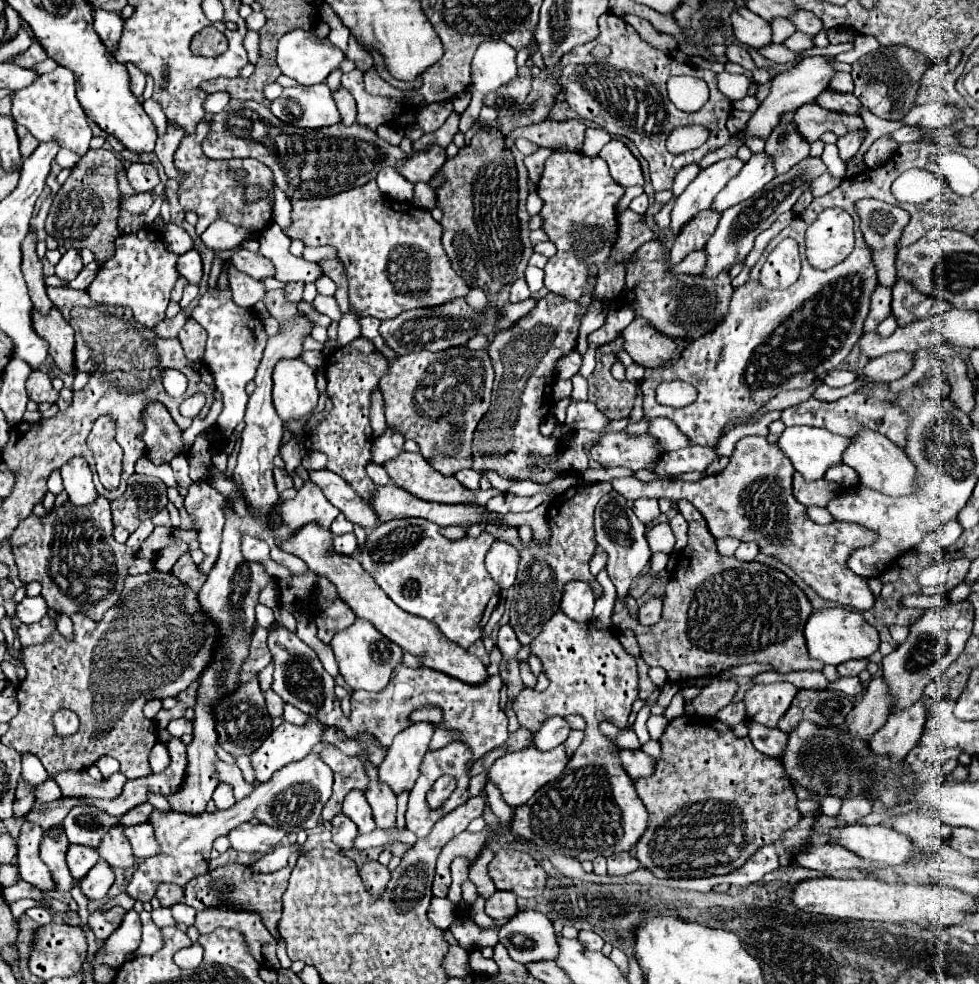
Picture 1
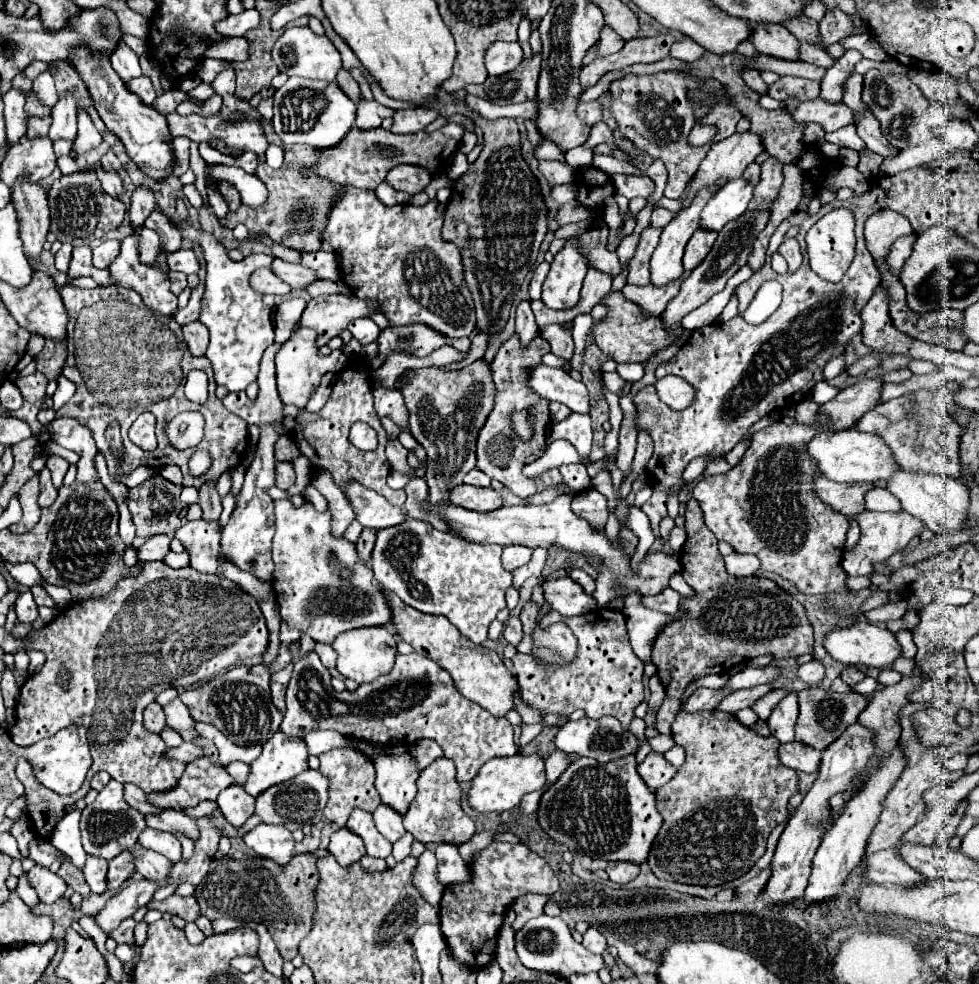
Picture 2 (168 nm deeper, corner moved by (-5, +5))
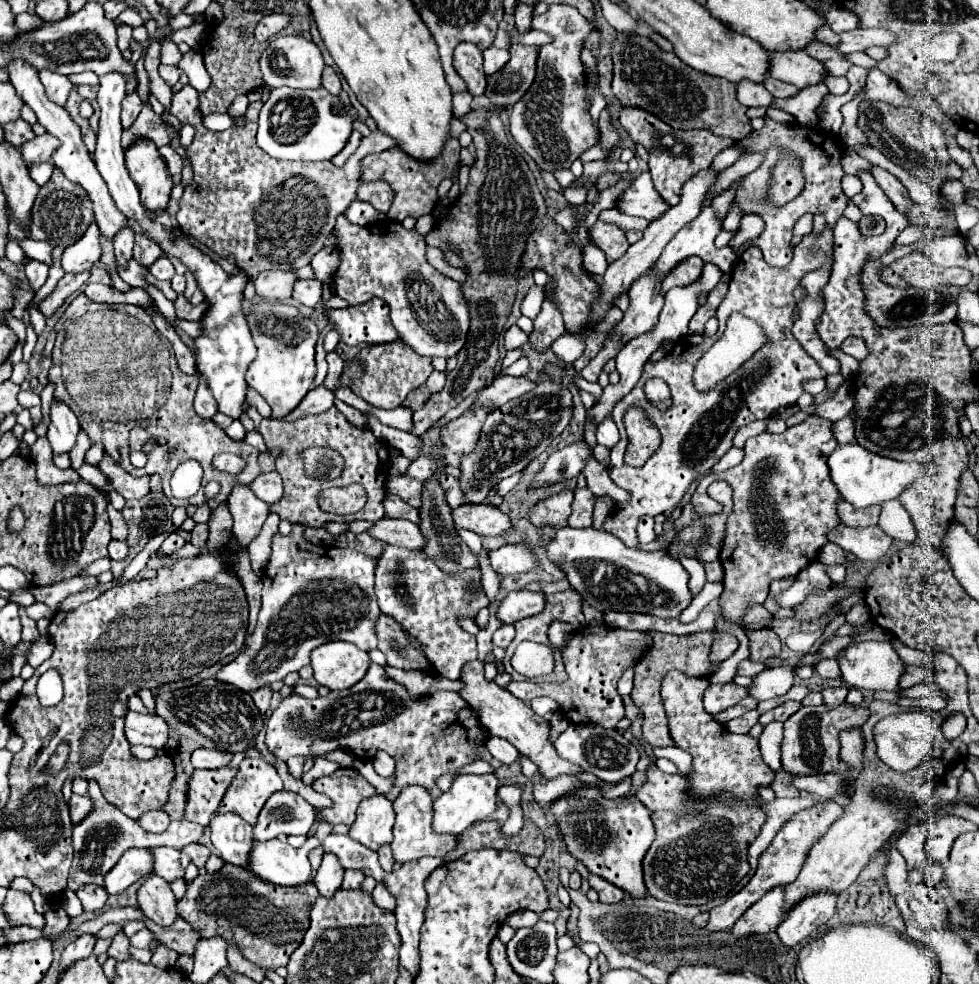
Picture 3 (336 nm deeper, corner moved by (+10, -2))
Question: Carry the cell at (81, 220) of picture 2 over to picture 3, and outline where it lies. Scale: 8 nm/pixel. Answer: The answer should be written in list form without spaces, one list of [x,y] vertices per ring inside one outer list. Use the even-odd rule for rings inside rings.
[[[54,169],[50,181],[38,191],[30,215],[32,215],[30,239],[50,241],[52,245],[64,245],[64,247],[80,239],[80,235],[84,235],[88,225],[94,221],[92,203],[88,203],[88,193],[80,185],[68,181],[60,169]]]

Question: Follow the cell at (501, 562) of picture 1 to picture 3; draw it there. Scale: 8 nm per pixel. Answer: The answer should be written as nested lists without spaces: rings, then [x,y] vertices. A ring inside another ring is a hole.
[[[504,545],[496,551],[490,551],[490,563],[498,575],[526,573],[538,567],[536,555],[526,545]]]

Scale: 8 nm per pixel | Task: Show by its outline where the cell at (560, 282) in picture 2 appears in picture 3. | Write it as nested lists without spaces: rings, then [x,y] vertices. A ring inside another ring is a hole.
[[[544,299],[542,311],[534,319],[534,329],[528,335],[530,347],[544,353],[564,333],[566,333],[566,329],[564,329],[564,321],[562,321],[560,311],[556,311],[556,305],[552,305],[550,299]]]

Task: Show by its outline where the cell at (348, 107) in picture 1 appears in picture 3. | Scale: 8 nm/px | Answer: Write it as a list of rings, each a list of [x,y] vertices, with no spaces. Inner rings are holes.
[[[326,65],[324,75],[322,75],[322,87],[324,87],[326,91],[330,91],[332,95],[338,95],[338,93],[340,93],[340,79],[338,79],[338,75],[334,73],[334,69],[328,67],[328,65]]]

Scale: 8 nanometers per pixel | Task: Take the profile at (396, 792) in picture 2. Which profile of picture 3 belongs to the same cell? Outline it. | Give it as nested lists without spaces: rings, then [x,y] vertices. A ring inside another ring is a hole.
[[[372,795],[360,803],[358,817],[352,823],[348,835],[364,847],[378,851],[382,845],[392,843],[392,823],[392,801],[388,801],[384,795]]]

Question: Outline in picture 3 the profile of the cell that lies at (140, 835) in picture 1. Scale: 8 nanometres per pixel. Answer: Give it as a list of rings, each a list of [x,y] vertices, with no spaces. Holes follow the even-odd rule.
[[[154,847],[152,855],[156,859],[154,863],[154,873],[166,879],[168,883],[176,879],[184,879],[184,869],[180,865],[180,851],[170,849],[170,847]]]

